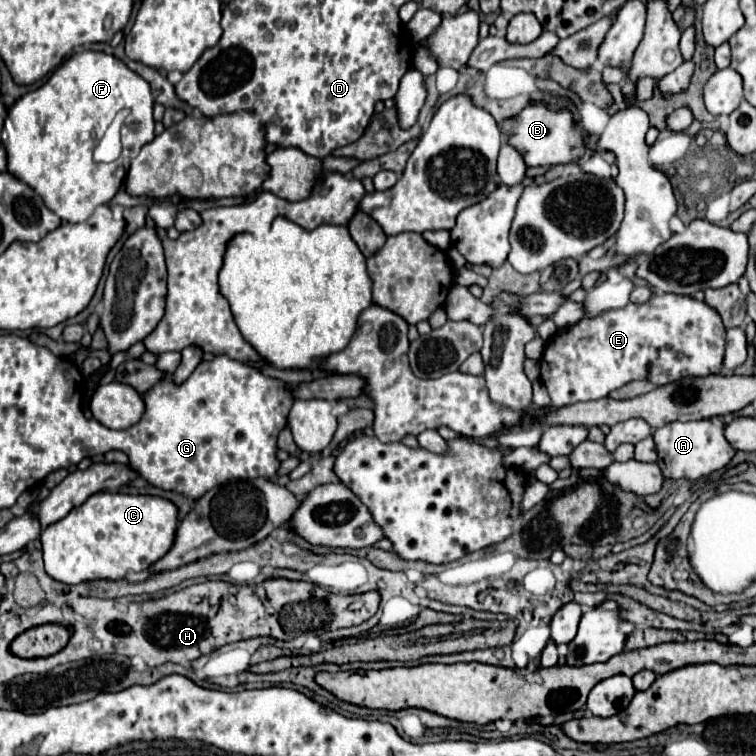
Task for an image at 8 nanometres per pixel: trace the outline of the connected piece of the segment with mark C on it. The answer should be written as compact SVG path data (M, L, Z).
M109 491L95 493L81 507L73 509L67 517L49 525L41 533L45 571L55 581L61 581L67 585L77 585L77 583L95 581L95 579L123 579L131 571L149 569L173 547L177 523L179 523L179 507L169 499L153 497L153 495L109 493Z

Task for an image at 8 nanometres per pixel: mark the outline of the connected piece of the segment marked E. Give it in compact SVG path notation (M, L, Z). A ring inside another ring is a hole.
M677 293L653 295L643 305L629 303L621 309L609 309L597 317L585 317L567 331L563 329L553 335L553 341L549 339L541 357L541 381L551 395L551 403L561 407L577 401L603 399L613 389L637 379L649 379L655 387L661 387L681 377L717 375L723 369L725 357L725 335L721 331L727 331L721 315L705 301Z

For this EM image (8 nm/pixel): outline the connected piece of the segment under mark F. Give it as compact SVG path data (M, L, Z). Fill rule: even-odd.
M99 51L75 53L53 71L45 85L25 93L8 109L1 132L9 159L7 171L37 189L45 205L63 221L81 223L97 205L113 199L123 185L129 159L155 137L153 105L149 83L121 59ZM121 109L131 111L121 127L123 153L117 161L95 163L93 149Z

